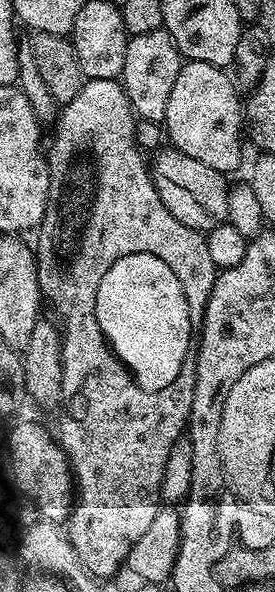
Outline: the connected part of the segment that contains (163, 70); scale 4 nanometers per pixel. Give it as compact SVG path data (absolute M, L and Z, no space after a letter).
M164 28L128 40L121 84L131 100L136 118L158 123L163 121L165 107L169 107L169 94L173 92L173 83L177 83L177 75L184 64L184 58L175 46L175 40Z

